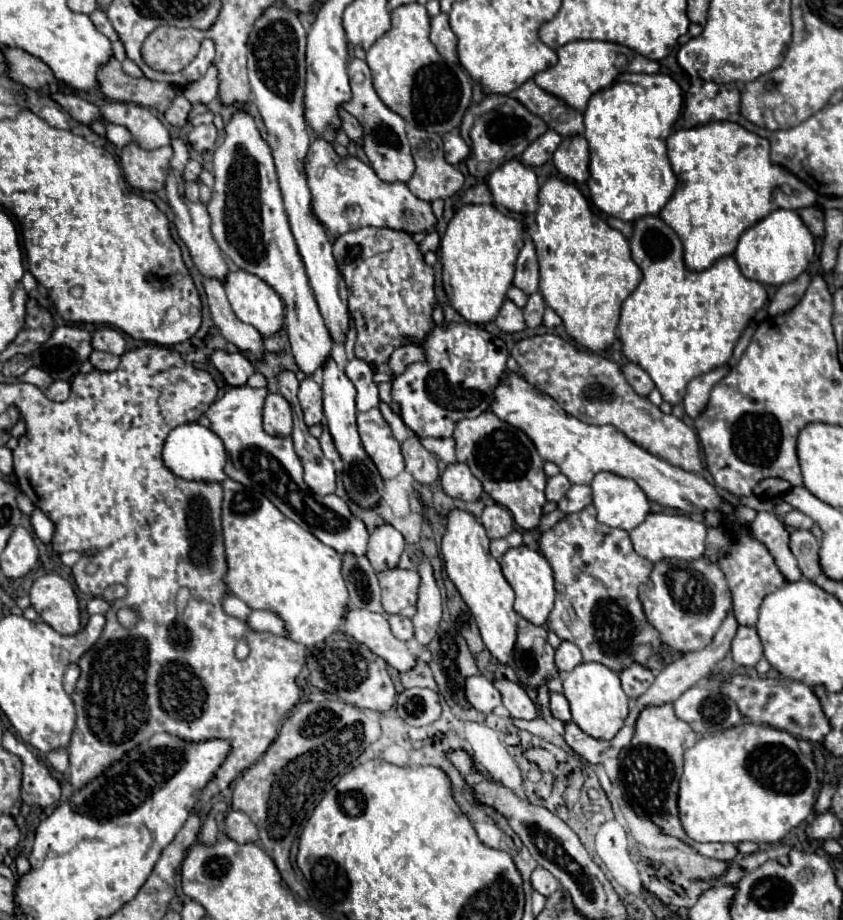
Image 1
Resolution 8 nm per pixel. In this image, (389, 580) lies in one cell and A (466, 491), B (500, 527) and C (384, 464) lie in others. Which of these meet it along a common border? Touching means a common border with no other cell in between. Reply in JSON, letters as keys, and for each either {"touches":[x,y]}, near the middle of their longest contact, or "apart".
{"A":"apart","B":"apart","C":"apart"}

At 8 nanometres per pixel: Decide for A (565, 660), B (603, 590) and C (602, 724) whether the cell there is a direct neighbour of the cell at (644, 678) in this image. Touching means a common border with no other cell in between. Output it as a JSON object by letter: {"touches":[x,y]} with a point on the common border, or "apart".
{"A":"apart","B":{"touches":[641,664]},"C":{"touches":[622,688]}}

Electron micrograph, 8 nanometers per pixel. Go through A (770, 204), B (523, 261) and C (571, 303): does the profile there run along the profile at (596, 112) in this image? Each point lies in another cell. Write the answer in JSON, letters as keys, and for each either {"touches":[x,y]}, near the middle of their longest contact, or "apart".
{"A":{"touches":[673,172]},"B":"apart","C":{"touches":[591,204]}}

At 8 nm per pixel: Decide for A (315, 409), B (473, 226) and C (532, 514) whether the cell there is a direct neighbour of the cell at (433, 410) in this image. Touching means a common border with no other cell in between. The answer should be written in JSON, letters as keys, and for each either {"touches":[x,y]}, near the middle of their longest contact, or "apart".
{"A":"apart","B":{"touches":[473,324]},"C":{"touches":[464,418]}}

